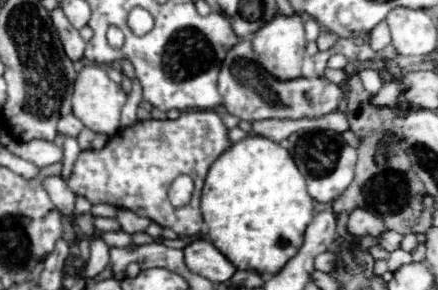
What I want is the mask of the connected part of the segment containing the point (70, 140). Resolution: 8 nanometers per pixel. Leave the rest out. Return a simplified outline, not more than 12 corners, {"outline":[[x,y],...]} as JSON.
{"outline":[[77,137],[63,139],[65,163],[61,177],[67,179],[77,155],[81,153]]}

